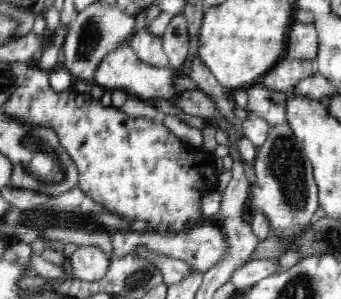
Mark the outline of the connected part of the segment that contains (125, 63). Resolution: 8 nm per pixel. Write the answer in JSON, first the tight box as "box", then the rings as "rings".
{"box":[93,36,179,106],"rings":[[[132,36],[122,46],[116,46],[112,52],[108,52],[102,58],[102,62],[99,62],[96,72],[94,72],[93,84],[101,86],[105,90],[122,89],[126,93],[132,92],[147,103],[154,100],[166,100],[174,106],[176,99],[172,103],[172,98],[179,92],[174,86],[174,78],[178,73],[169,67],[155,67],[142,62],[131,46],[131,38]]]}

